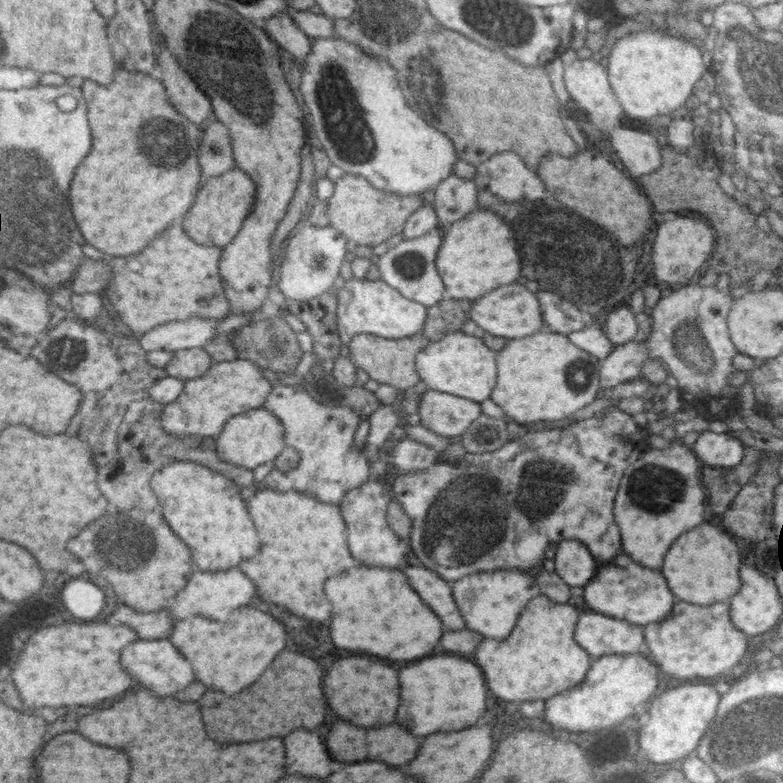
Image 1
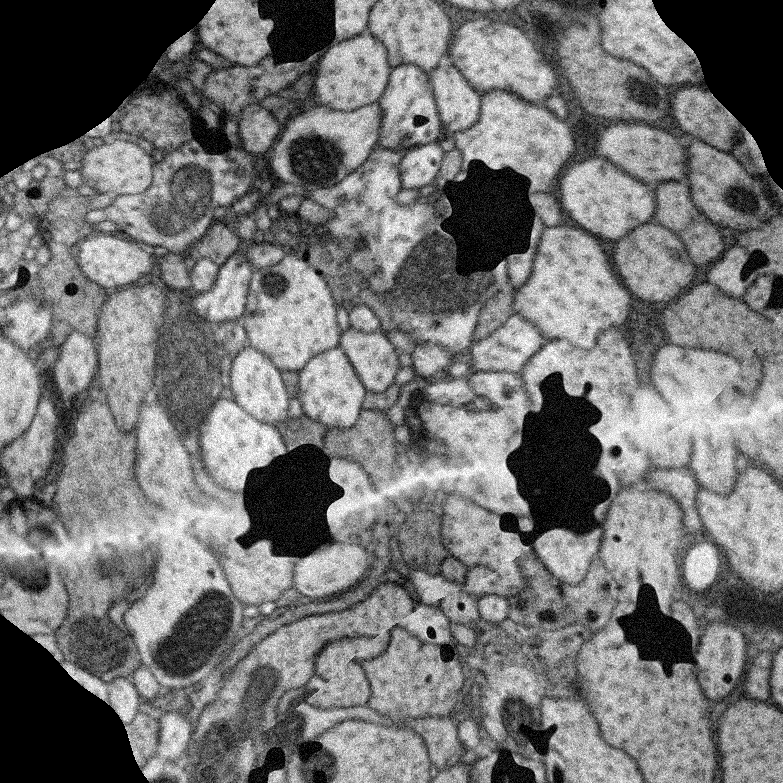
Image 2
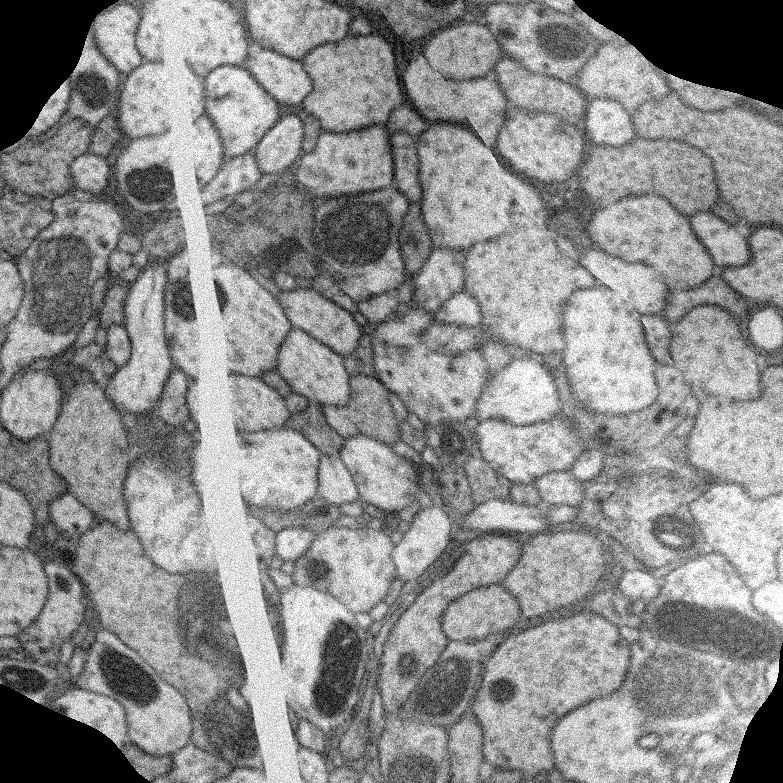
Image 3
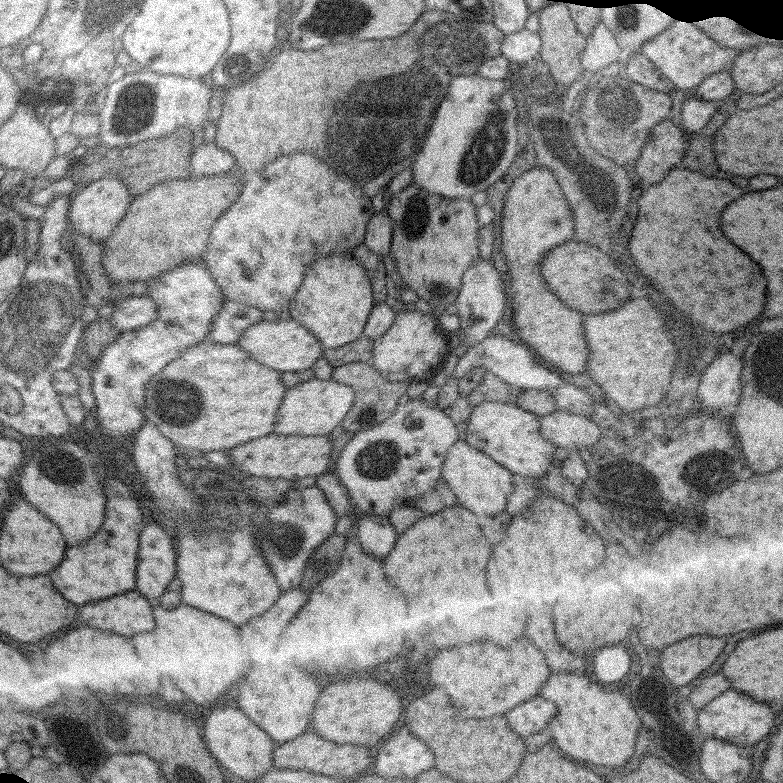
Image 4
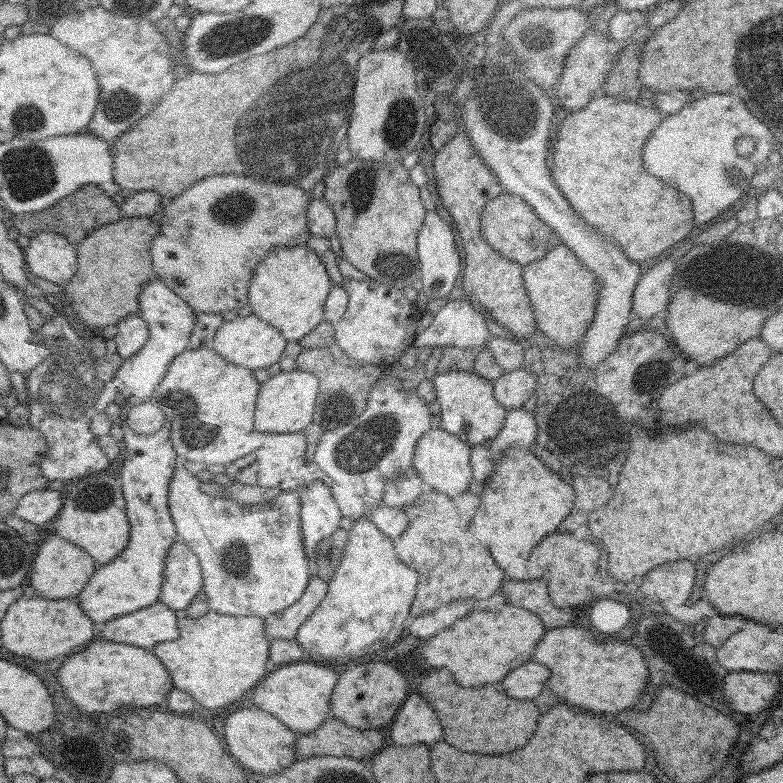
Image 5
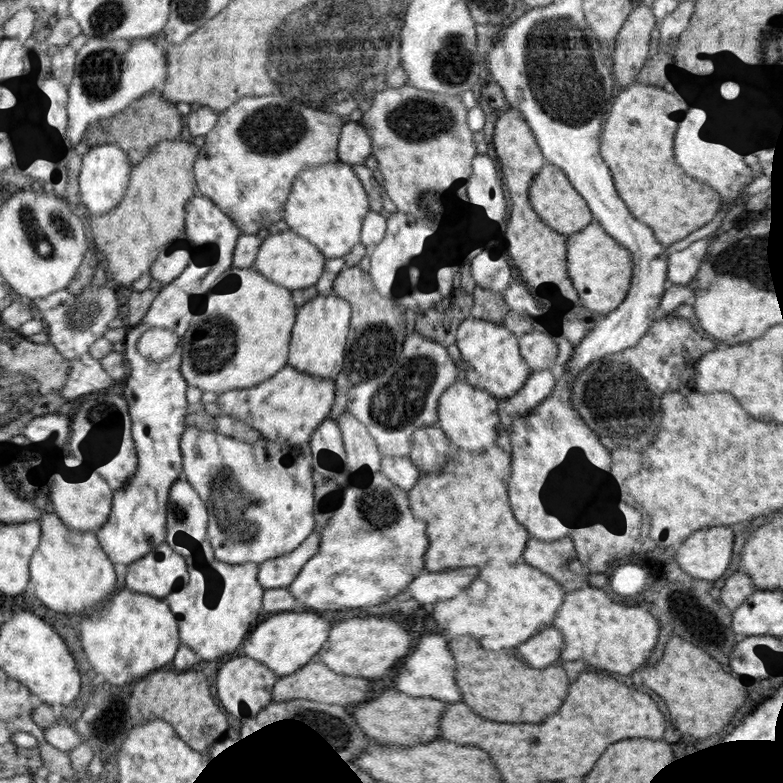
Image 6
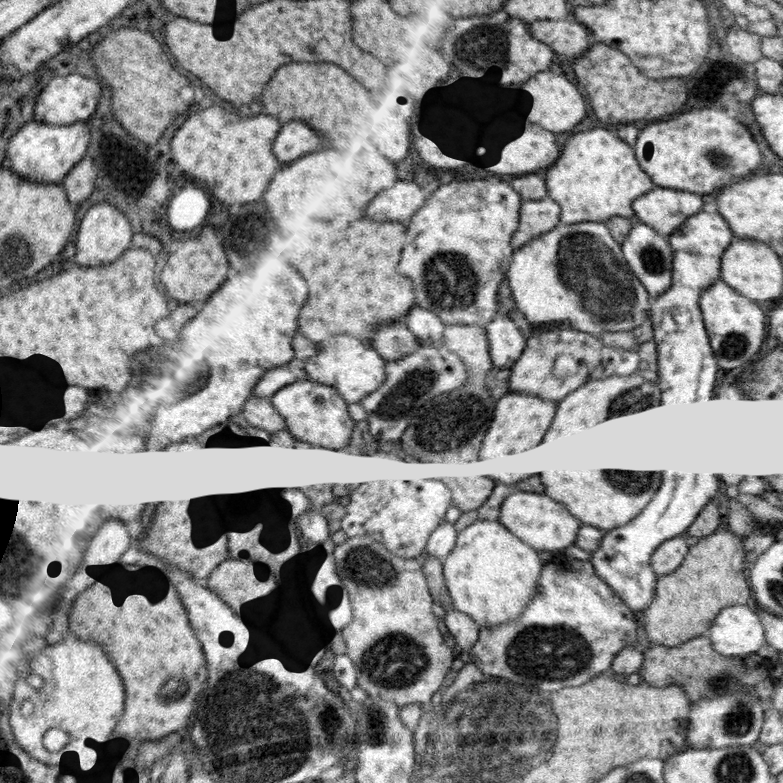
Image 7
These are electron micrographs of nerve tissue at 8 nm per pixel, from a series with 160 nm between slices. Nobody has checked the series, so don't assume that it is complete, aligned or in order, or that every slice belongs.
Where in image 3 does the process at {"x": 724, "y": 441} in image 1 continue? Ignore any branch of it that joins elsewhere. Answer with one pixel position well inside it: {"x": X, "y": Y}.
{"x": 92, "y": 172}

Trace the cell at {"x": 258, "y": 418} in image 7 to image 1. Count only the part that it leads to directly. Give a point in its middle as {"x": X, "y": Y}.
{"x": 189, "y": 364}

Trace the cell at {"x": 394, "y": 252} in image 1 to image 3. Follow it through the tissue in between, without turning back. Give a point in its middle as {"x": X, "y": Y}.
{"x": 336, "y": 485}

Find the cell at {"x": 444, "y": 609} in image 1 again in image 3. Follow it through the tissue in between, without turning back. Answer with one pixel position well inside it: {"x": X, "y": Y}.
{"x": 407, "y": 169}

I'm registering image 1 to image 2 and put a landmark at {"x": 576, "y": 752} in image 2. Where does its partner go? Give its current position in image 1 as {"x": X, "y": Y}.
{"x": 15, "y": 387}

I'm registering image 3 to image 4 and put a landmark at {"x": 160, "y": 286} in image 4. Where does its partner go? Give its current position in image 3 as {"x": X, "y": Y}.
{"x": 118, "y": 389}

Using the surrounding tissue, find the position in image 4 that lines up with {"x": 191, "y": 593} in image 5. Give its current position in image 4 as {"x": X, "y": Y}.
{"x": 164, "y": 579}

